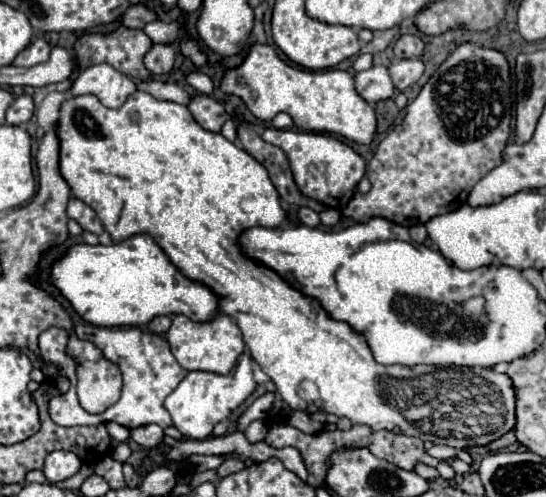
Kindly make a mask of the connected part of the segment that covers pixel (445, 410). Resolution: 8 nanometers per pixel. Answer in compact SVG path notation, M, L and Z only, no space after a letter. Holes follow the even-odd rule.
M140 90L116 110L102 106L92 94L72 96L60 106L56 134L60 140L60 174L72 194L98 214L114 242L122 242L134 234L150 234L186 278L202 282L220 294L220 312L238 320L252 358L272 378L278 394L292 410L322 410L338 418L348 418L352 424L366 424L374 430L390 430L458 450L486 446L514 428L514 388L506 374L480 368L478 374L468 376L464 370L452 368L452 376L448 372L440 376L442 372L436 366L382 366L372 358L366 340L352 332L346 322L334 322L318 302L308 300L278 274L246 258L238 246L242 230L252 226L276 228L286 216L278 192L260 162L228 142L222 134L200 128L186 106L160 102ZM312 385L320 390L318 406L298 396L316 394Z

